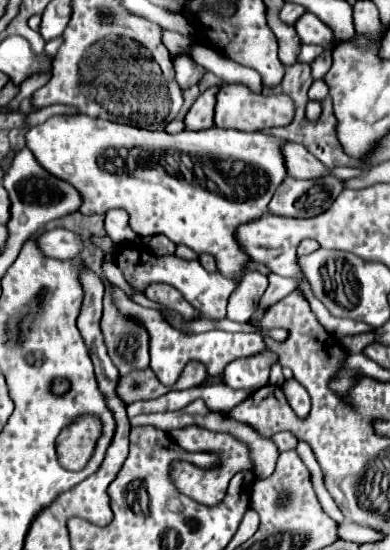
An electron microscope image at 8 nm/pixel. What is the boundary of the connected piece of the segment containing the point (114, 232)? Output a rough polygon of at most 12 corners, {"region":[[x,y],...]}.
{"region":[[123,209],[105,213],[105,231],[115,245],[133,243]]}

